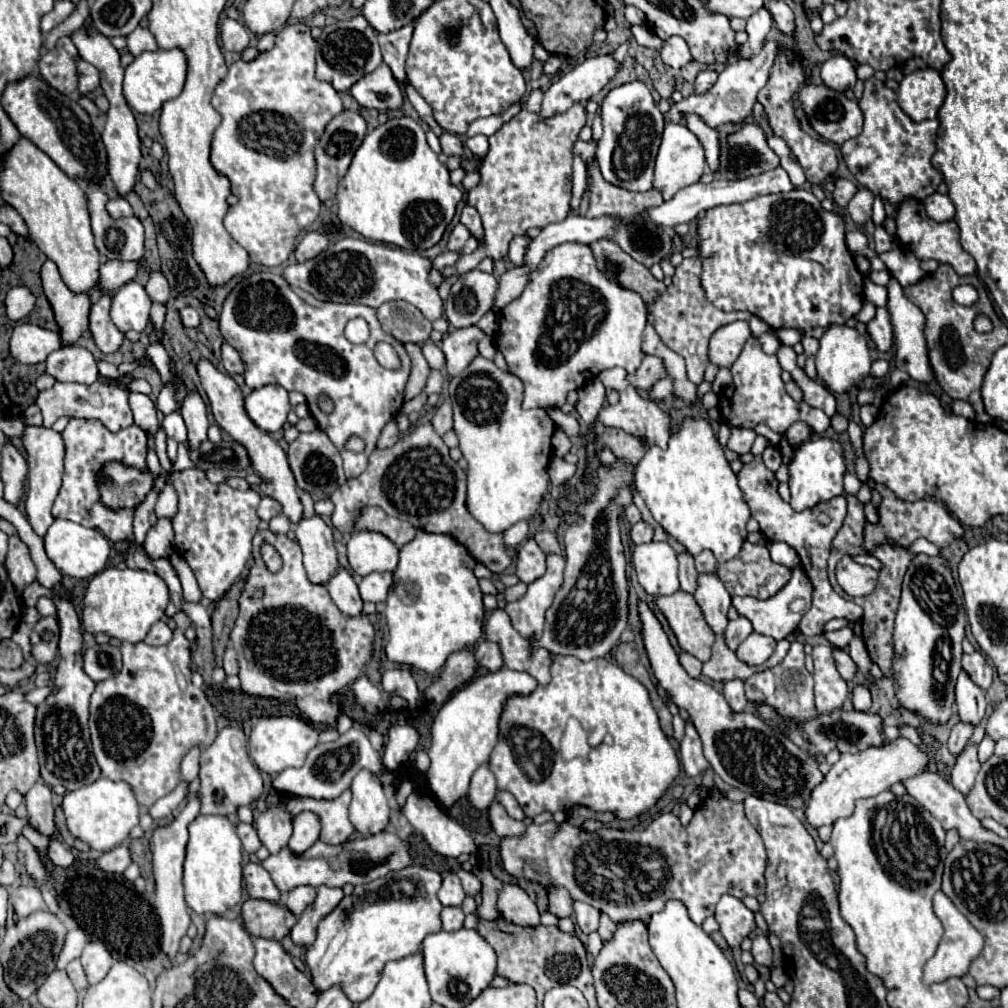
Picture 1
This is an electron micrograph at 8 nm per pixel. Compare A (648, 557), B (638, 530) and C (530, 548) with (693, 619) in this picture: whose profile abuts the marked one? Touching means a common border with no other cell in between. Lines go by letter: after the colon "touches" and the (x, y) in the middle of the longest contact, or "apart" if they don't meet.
A: touches (668, 594)
B: apart
C: apart

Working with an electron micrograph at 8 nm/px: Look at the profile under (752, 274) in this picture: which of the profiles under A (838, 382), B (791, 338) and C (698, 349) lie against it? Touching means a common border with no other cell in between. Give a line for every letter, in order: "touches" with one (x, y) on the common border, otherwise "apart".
A: touches (835, 324)
B: touches (787, 327)
C: touches (712, 301)

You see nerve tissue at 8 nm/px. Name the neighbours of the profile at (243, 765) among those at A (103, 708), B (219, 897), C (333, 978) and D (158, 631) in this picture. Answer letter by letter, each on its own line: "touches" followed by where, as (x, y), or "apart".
A: touches (211, 743)
B: touches (213, 814)
C: apart
D: apart

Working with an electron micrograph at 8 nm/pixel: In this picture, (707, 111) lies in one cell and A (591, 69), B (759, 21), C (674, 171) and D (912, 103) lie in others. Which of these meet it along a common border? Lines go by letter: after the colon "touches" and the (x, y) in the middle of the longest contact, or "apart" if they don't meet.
A: apart
B: touches (757, 51)
C: touches (675, 122)
D: apart

